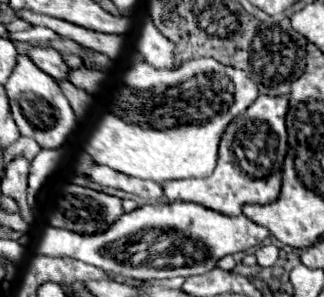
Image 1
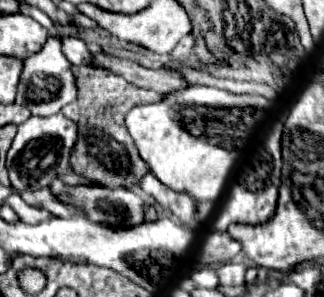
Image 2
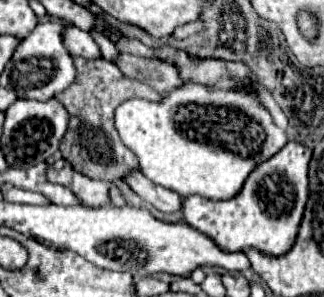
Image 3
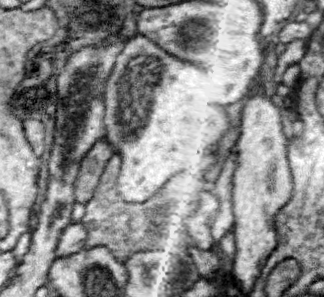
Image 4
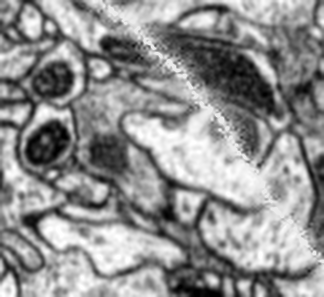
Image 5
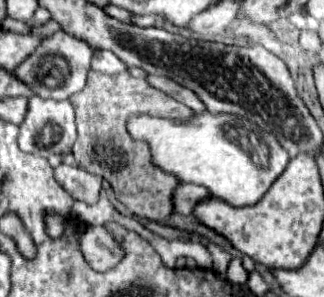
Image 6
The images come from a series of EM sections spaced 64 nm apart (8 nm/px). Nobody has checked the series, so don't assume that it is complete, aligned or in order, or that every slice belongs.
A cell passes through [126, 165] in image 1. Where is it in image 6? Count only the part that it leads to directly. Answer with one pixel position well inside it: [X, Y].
[227, 153]

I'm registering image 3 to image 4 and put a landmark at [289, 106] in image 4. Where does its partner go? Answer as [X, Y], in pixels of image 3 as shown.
[181, 277]

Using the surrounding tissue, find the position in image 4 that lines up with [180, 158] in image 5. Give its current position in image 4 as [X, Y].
[169, 142]

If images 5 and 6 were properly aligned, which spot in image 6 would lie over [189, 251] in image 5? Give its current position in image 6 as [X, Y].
[181, 237]

